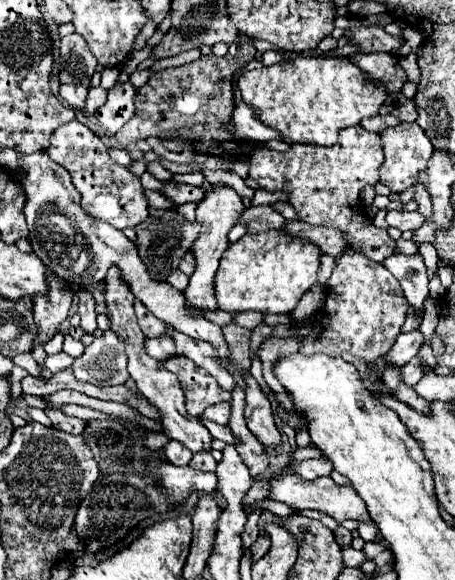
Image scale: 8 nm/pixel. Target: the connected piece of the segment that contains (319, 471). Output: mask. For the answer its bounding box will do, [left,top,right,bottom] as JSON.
[290,457,332,479]

